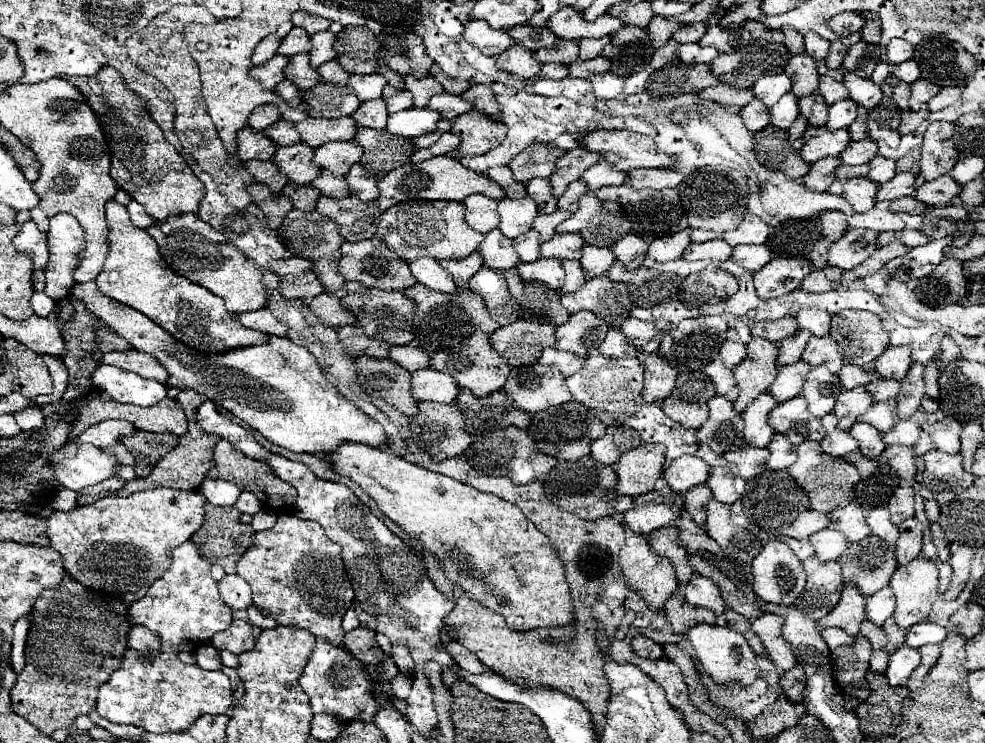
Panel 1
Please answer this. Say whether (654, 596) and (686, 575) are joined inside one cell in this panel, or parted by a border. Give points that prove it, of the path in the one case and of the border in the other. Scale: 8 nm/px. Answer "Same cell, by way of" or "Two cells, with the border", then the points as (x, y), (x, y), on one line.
Two cells, with the border (647, 536), (651, 543), (651, 548), (658, 555), (670, 558), (676, 570), (678, 583), (681, 586)

